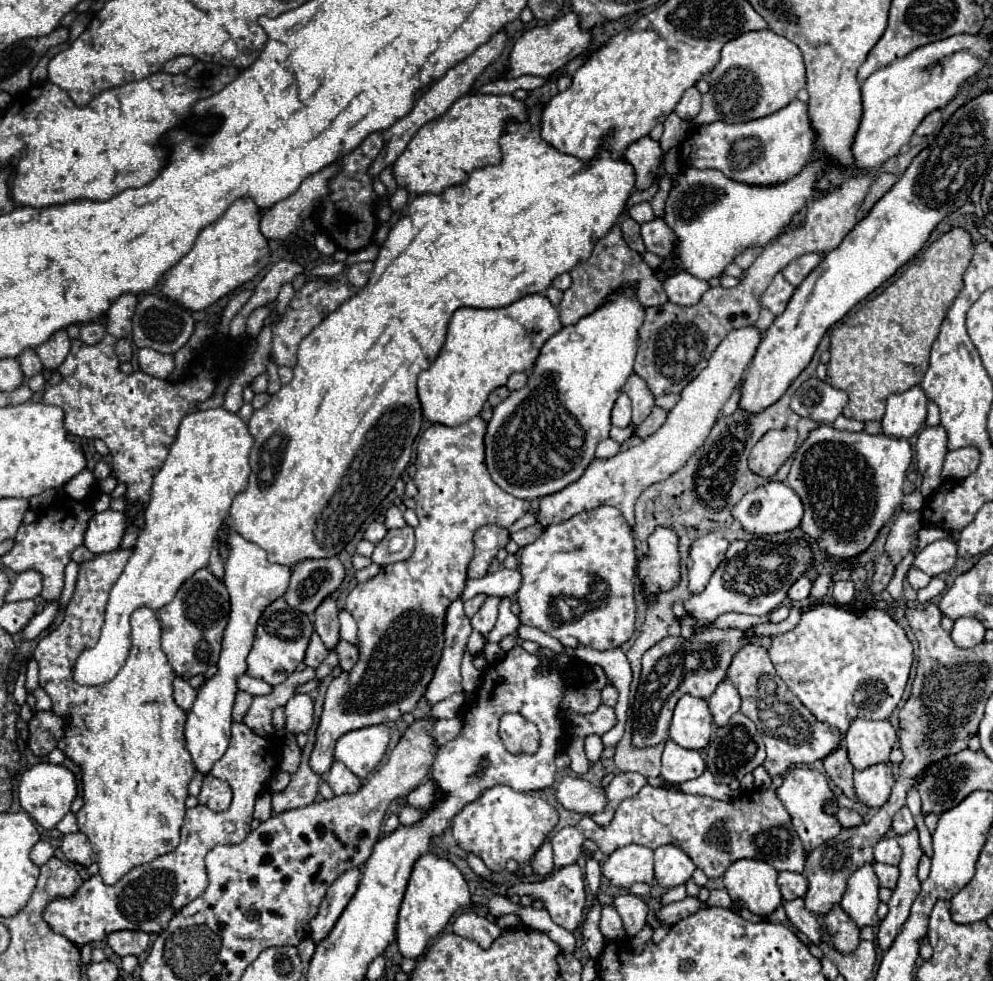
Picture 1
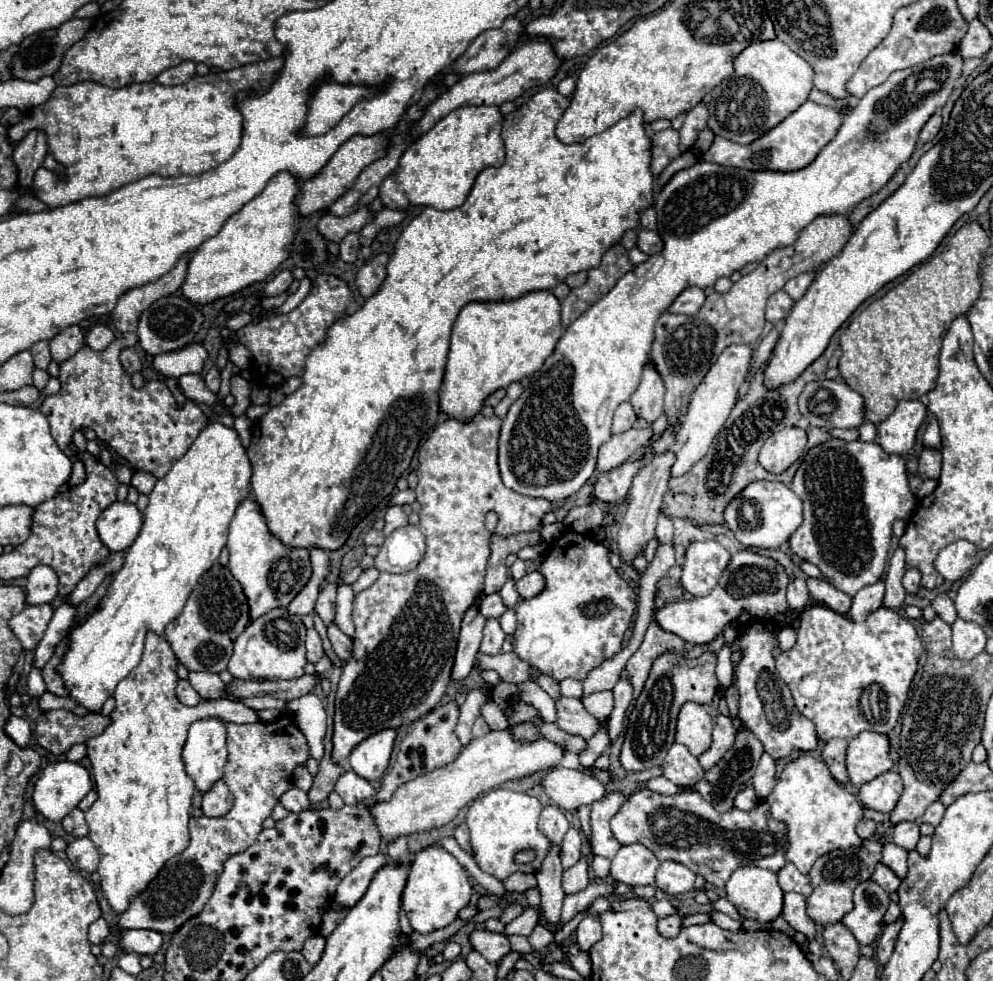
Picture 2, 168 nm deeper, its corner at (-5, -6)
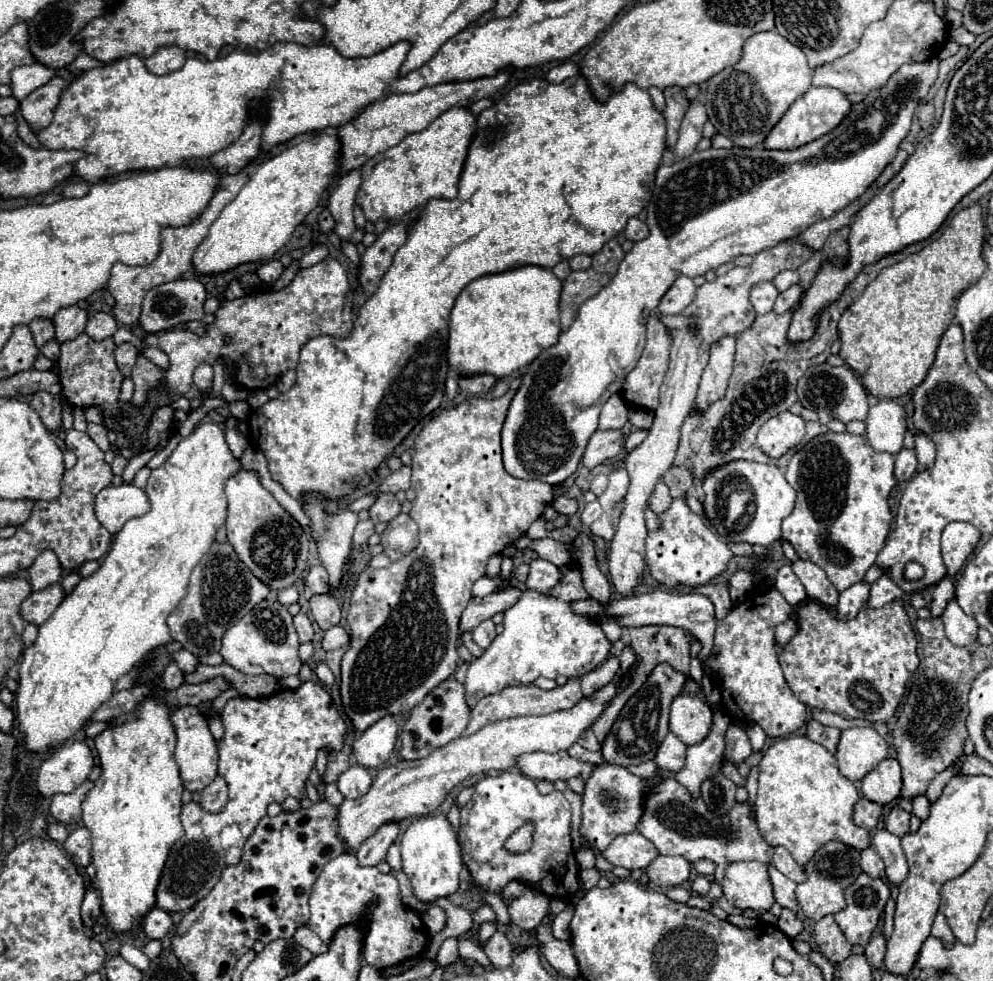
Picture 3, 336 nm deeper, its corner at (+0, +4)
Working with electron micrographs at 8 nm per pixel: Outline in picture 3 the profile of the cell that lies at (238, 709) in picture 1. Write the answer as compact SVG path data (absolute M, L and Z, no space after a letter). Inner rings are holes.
M187 650L173 652L173 654L171 654L171 658L175 660L175 664L177 664L185 674L191 674L191 672L195 672L195 670L197 670L199 660L197 660L191 652L187 652Z

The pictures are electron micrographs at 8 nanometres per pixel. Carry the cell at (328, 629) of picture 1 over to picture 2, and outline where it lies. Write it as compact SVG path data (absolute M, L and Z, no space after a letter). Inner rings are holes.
M328 582L322 586L318 600L316 600L316 612L324 620L324 624L330 624L334 620L334 602L336 602L336 586L338 582Z

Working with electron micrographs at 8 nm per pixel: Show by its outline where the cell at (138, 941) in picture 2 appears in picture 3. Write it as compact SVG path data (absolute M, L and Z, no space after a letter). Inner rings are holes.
M153 908L143 916L143 932L149 940L161 940L169 932L171 924L173 924L171 914L159 908Z

